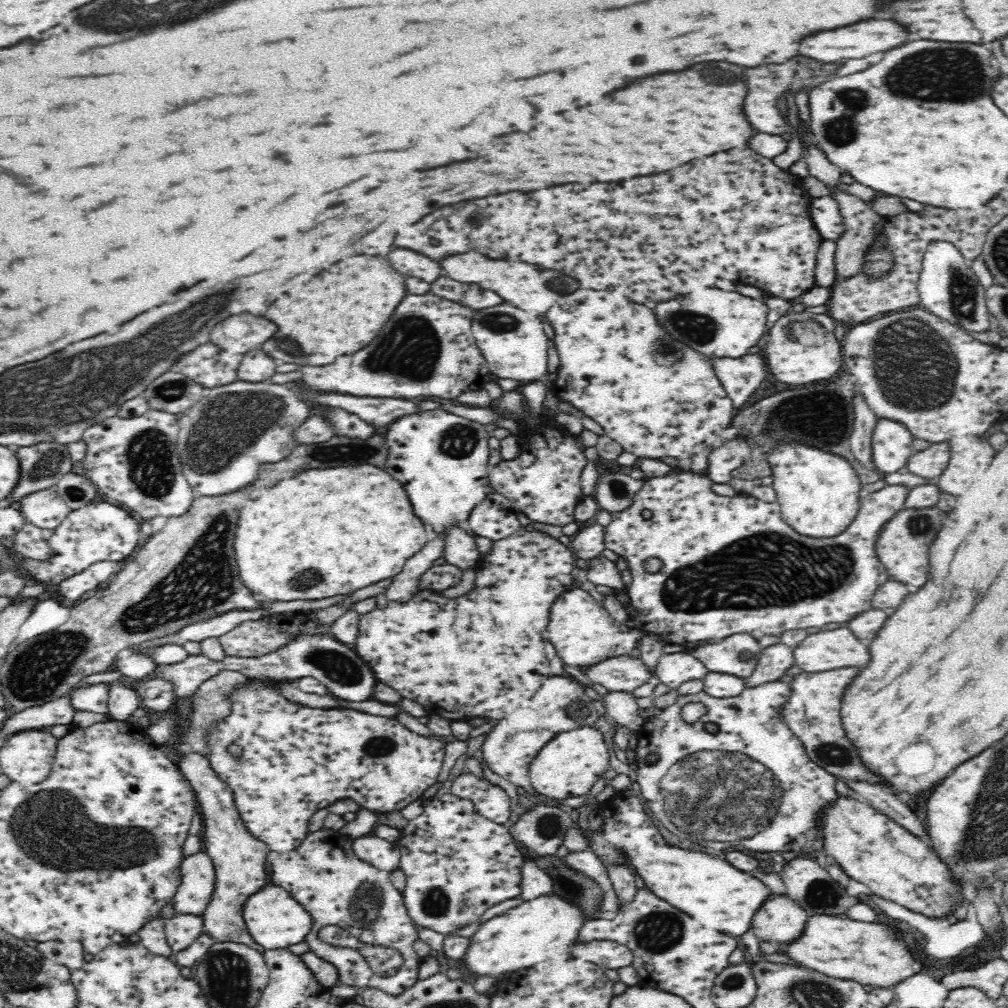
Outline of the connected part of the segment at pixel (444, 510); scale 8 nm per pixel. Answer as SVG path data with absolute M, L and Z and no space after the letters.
M440 408L404 416L386 428L384 438L388 446L388 460L384 464L384 470L388 470L388 474L392 474L396 480L400 480L400 484L404 484L414 514L429 529L429 534L442 536L454 527L466 525L474 508L487 498L490 437L491 434L483 424L466 418L460 419L458 415Z

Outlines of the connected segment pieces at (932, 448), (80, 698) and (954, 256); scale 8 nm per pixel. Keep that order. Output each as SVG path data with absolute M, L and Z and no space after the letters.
M931 443L928 448L921 451L914 451L908 462L906 468L910 474L922 476L922 478L934 479L938 478L948 466L948 459L950 458L949 443Z
M110 683L86 684L70 692L70 706L76 712L96 712L106 714L107 720L112 720L107 714Z
M948 242L932 243L922 262L922 272L918 284L920 308L946 320L954 326L972 332L990 330L990 311L985 301L985 288L972 272L970 263L964 260L960 251Z

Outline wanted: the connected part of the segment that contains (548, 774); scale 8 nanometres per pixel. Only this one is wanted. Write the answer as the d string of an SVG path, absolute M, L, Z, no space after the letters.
M577 725L569 731L557 734L546 746L542 746L540 754L530 766L530 781L536 792L553 799L566 799L582 796L590 792L590 788L600 780L609 769L610 752L602 732L592 725Z

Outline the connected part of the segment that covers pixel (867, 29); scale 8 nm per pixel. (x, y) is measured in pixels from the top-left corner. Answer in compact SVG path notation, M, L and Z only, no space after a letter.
M864 20L864 22L856 22L844 28L836 28L836 30L822 30L810 36L804 36L798 42L798 54L804 58L812 58L818 62L834 62L834 60L844 60L844 58L864 58L870 56L872 52L882 52L888 50L892 46L904 44L908 38L908 34L892 20Z

